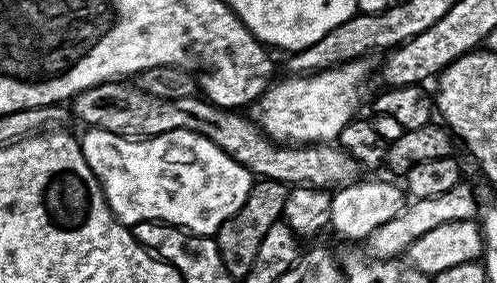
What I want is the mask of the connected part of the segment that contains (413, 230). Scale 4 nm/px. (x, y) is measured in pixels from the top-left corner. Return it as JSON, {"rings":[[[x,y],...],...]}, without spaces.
{"rings":[[[461,180],[457,184],[453,184],[453,188],[449,188],[449,192],[429,196],[425,200],[416,198],[408,201],[403,210],[397,216],[393,216],[393,220],[381,224],[381,228],[377,228],[377,232],[373,232],[365,239],[366,253],[373,258],[398,259],[400,256],[406,255],[407,249],[413,244],[413,240],[417,240],[417,236],[425,236],[425,232],[438,228],[440,224],[453,224],[453,220],[478,219],[480,213],[481,202],[475,199],[474,188],[467,183],[467,180]]]}

